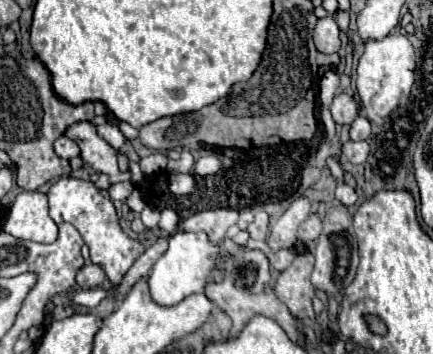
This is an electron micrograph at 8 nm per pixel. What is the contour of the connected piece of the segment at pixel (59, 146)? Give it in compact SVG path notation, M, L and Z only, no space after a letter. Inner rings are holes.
M60 136L60 138L54 142L54 152L56 152L60 158L66 158L66 160L76 158L76 156L80 154L78 146L76 146L70 138L66 138L66 136Z

